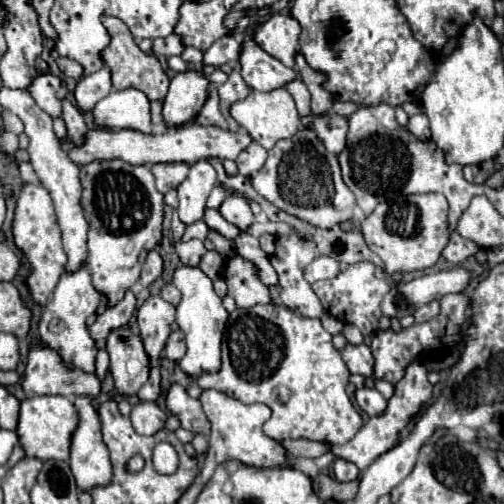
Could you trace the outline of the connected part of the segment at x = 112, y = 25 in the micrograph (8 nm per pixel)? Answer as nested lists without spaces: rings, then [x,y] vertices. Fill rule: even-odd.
[[[103,16],[101,20],[103,20],[105,28],[111,34],[111,44],[103,50],[103,60],[105,60],[107,68],[111,70],[113,88],[125,90],[125,88],[133,86],[133,88],[145,92],[149,100],[163,100],[167,96],[167,90],[169,90],[169,76],[165,74],[161,62],[157,60],[157,56],[141,52],[139,46],[135,44],[131,32],[127,30],[125,22],[121,22],[119,18],[115,18],[115,16]]]

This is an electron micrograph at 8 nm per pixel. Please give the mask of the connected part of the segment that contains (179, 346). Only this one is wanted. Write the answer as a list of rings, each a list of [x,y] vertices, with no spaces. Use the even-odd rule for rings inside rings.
[[[173,330],[171,336],[169,336],[169,340],[167,340],[167,344],[165,344],[165,348],[163,348],[165,358],[179,362],[185,352],[187,352],[187,346],[183,342],[183,332],[181,330]]]

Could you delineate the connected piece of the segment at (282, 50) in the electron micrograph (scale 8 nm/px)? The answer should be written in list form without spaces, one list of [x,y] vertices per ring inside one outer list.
[[[273,12],[271,18],[257,30],[255,42],[273,58],[281,60],[287,68],[295,66],[301,26],[291,14]]]

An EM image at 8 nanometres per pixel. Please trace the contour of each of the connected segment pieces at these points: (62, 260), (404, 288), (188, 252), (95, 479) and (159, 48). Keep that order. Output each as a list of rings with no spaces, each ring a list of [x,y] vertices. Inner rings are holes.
[[[39,184],[23,186],[23,190],[17,198],[11,230],[13,230],[15,246],[23,252],[23,256],[29,262],[29,276],[25,280],[25,286],[29,288],[33,302],[39,306],[45,306],[55,288],[55,282],[65,272],[67,254],[63,252],[63,246],[61,246],[61,230],[59,230],[59,222],[55,218],[51,196],[47,194],[47,190],[43,186],[39,186]]]
[[[428,268],[409,282],[395,284],[383,296],[381,310],[389,318],[401,318],[413,314],[417,308],[431,300],[439,300],[445,294],[459,294],[469,284],[471,272],[465,268],[438,270]]]
[[[197,238],[189,240],[189,242],[177,242],[175,248],[177,248],[177,254],[179,254],[181,262],[189,264],[189,266],[197,266],[199,260],[201,260],[201,256],[205,254],[205,246]]]
[[[75,396],[73,400],[77,412],[79,412],[79,426],[71,436],[71,458],[69,466],[71,472],[77,480],[79,490],[91,490],[93,486],[103,486],[111,482],[111,462],[109,462],[109,452],[107,446],[101,440],[101,422],[95,406],[91,404],[89,396]]]
[[[169,34],[169,36],[165,36],[165,38],[155,38],[153,40],[153,52],[157,54],[157,56],[165,56],[165,58],[169,58],[169,56],[179,56],[181,52],[183,52],[183,44],[181,44],[181,38],[179,36],[175,36],[175,34]]]

